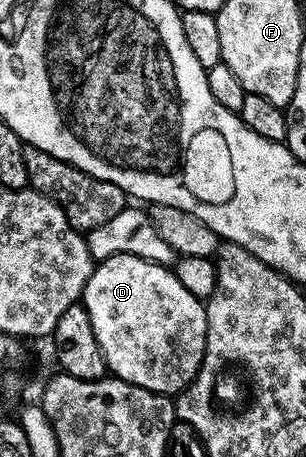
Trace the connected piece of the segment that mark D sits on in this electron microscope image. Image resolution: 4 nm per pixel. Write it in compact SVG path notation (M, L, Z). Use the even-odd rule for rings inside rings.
M134 254L102 258L94 265L93 275L87 280L80 301L91 320L95 340L103 352L108 373L112 377L121 378L139 388L147 388L152 394L166 396L180 395L193 381L205 358L205 302L191 296L191 292L180 283L170 267L148 262L146 258Z

